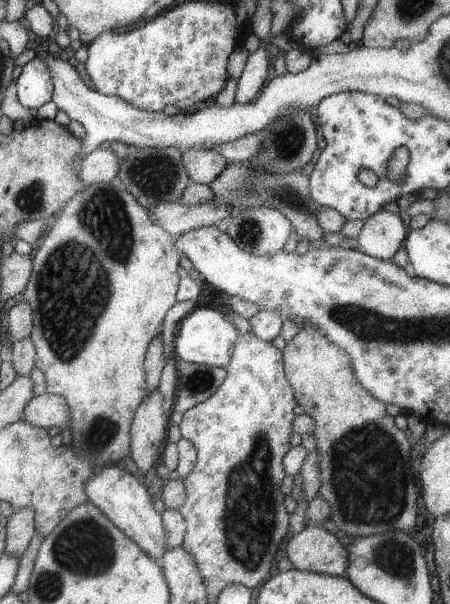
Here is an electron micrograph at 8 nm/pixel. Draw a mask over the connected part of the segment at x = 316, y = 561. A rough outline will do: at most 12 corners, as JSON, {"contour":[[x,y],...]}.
{"contour":[[320,525],[293,533],[286,557],[298,570],[343,577],[348,548]]}

